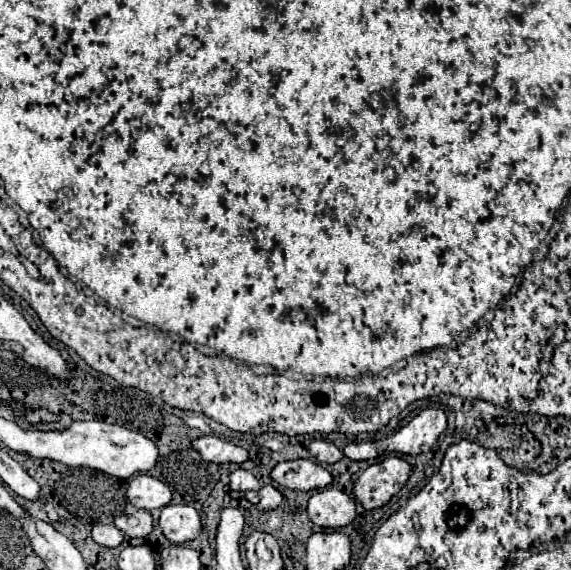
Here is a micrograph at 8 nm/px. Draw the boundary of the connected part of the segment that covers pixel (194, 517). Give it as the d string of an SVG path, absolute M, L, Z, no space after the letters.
M167 505L161 511L159 527L171 543L183 545L183 543L193 541L195 537L199 537L201 529L203 529L203 523L201 523L201 515L195 507Z

